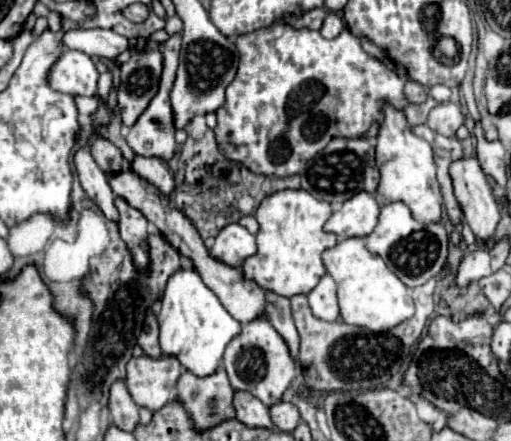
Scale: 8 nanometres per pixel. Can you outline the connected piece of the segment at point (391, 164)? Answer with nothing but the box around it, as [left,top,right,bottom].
[374,101,442,223]

